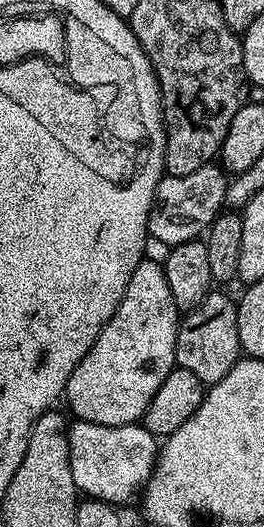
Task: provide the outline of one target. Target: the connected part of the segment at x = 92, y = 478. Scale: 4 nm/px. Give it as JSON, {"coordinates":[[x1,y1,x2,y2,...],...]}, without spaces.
{"coordinates":[[74,419,69,422,66,434,68,435,68,455,72,463,72,479,76,483,79,494,96,501,109,501,110,504,115,507,121,506,121,501,128,500,137,488,139,490,146,481,149,480,149,475,153,472,154,462,160,452,159,442,141,425,141,423,135,423,133,425,101,425,100,423,88,423,87,421]]}

